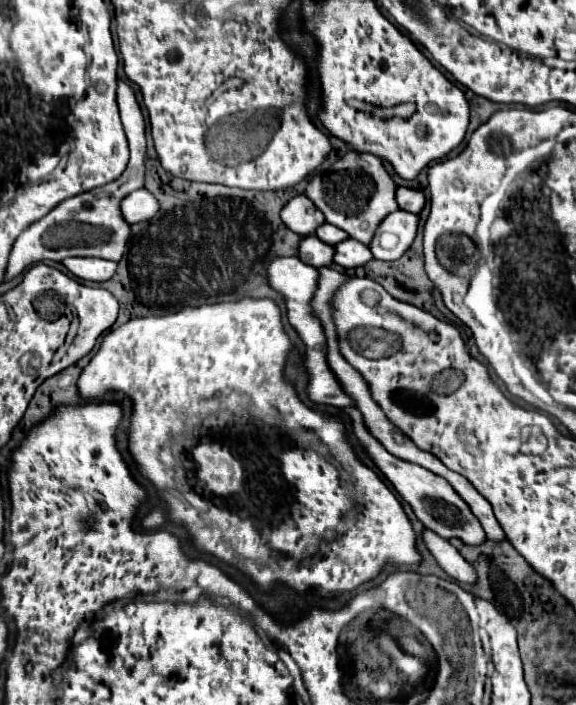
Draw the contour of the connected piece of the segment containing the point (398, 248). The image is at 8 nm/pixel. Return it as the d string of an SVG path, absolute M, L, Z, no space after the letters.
M394 211L378 227L378 235L374 235L370 243L370 251L374 259L396 261L400 259L416 239L420 217L410 211Z

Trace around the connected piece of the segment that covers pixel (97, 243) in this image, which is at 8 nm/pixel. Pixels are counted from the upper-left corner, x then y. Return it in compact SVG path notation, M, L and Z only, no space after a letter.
M124 81L118 83L118 107L120 119L130 145L130 163L126 171L104 187L96 187L94 191L86 191L72 199L62 201L54 207L46 217L42 217L34 227L28 227L12 247L10 263L6 271L6 281L22 273L24 269L42 263L42 261L64 261L66 257L100 257L118 261L126 253L126 245L130 241L130 223L122 217L120 203L126 195L144 187L146 177L146 125L140 111L140 105L134 97L134 91Z

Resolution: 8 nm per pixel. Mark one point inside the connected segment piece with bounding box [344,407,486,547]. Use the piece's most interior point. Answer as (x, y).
(436, 504)

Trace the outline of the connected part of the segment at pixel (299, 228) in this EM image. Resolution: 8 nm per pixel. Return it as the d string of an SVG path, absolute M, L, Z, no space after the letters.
M298 195L290 199L290 203L286 203L286 207L282 209L282 221L294 233L306 237L314 235L316 229L326 223L326 217L322 211L318 211L318 207L314 207L314 203L306 195Z

